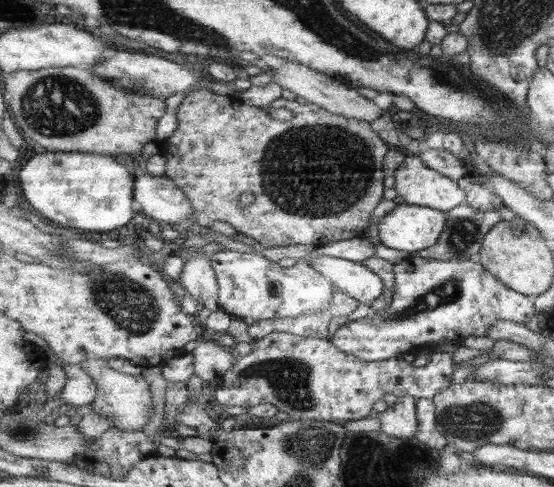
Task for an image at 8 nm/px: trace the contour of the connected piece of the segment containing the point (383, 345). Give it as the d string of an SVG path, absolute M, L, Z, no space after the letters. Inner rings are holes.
M410 254L409 258L395 264L393 300L385 310L348 321L345 325L333 329L330 338L345 354L357 356L366 362L383 361L436 346L438 342L461 341L468 336L486 337L499 320L526 324L533 320L536 314L533 298L508 288L494 273L488 272L477 258L442 261Z

